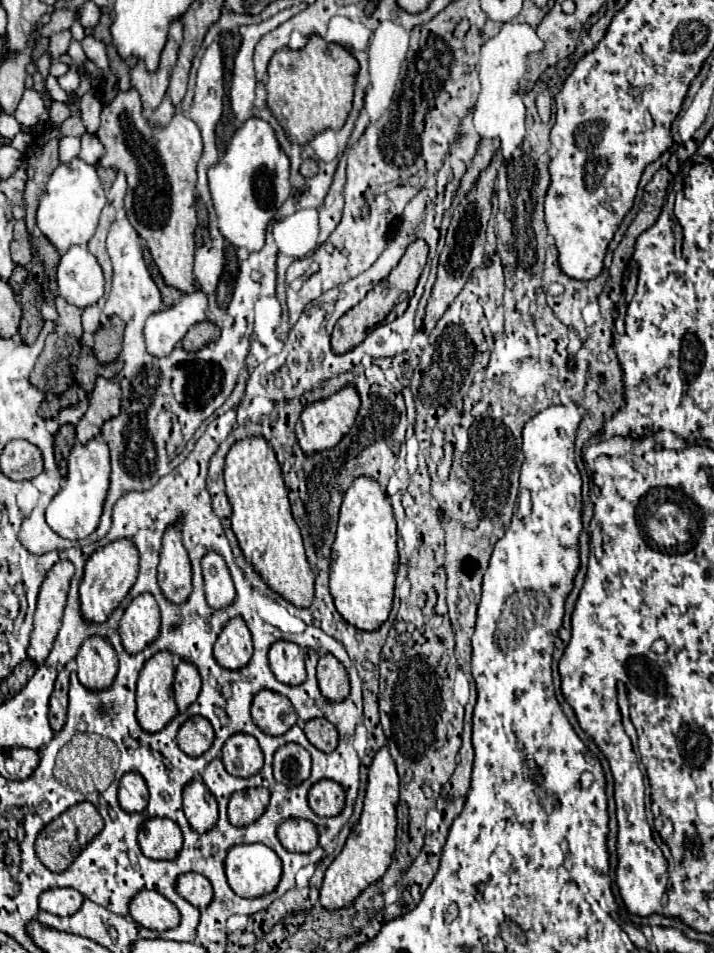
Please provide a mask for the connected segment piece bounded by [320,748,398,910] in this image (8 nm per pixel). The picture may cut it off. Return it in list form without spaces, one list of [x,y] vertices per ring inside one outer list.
[[[382,748],[374,756],[374,762],[368,772],[368,790],[360,822],[352,828],[342,852],[336,856],[336,860],[328,866],[324,874],[320,890],[322,908],[326,910],[348,908],[370,884],[374,884],[388,870],[396,848],[396,804],[398,804],[398,774],[388,754],[388,748]]]

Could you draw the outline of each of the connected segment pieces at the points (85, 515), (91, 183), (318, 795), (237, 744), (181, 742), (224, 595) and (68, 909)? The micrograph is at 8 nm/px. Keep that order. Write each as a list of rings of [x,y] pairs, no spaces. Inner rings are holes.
[[[92,438],[88,444],[76,444],[68,456],[68,476],[62,490],[46,508],[48,526],[68,540],[88,538],[100,524],[102,506],[110,488],[110,452],[104,440]]]
[[[76,158],[72,160],[70,168],[60,164],[52,172],[46,184],[46,194],[42,196],[40,206],[38,206],[36,222],[38,222],[40,232],[54,244],[54,248],[60,254],[64,254],[74,244],[88,244],[88,240],[92,238],[98,226],[98,218],[104,206],[106,206],[106,196],[98,180],[96,168]]]
[[[320,780],[310,788],[308,804],[318,816],[338,816],[346,804],[346,792],[334,780]]]
[[[240,732],[228,738],[222,748],[220,760],[228,774],[238,778],[250,778],[262,770],[264,754],[254,736]]]
[[[192,716],[178,732],[178,746],[188,756],[202,756],[214,742],[214,728],[202,716]]]
[[[208,552],[202,558],[202,574],[208,604],[212,608],[228,608],[234,602],[236,590],[224,558],[216,552]]]
[[[54,888],[40,896],[40,908],[56,916],[72,916],[80,910],[84,896],[74,888]]]

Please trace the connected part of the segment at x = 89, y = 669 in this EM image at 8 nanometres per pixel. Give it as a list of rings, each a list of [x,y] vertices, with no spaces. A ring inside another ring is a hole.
[[[90,638],[80,646],[76,656],[78,680],[84,688],[102,690],[110,688],[118,674],[118,658],[114,648],[104,638]]]

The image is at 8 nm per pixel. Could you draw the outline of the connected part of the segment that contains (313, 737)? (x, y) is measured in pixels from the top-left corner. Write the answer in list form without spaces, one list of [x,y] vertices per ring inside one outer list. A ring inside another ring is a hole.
[[[326,718],[308,720],[304,732],[310,744],[322,752],[334,752],[334,748],[338,746],[338,730]]]

